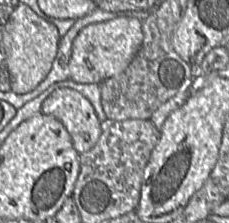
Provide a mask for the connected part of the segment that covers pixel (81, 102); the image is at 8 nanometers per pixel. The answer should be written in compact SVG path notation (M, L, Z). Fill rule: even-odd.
M74 89L54 90L43 101L41 113L55 117L65 126L79 154L89 151L101 136L101 122L93 105Z

